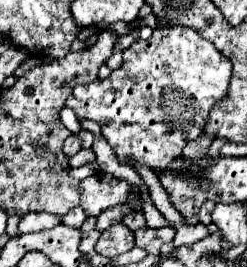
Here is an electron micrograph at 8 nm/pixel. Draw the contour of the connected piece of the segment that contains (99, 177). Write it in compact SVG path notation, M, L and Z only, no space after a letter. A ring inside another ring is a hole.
M98 171L80 183L80 191L82 191L80 205L84 207L84 211L88 215L100 215L104 209L128 201L132 185L124 179Z

